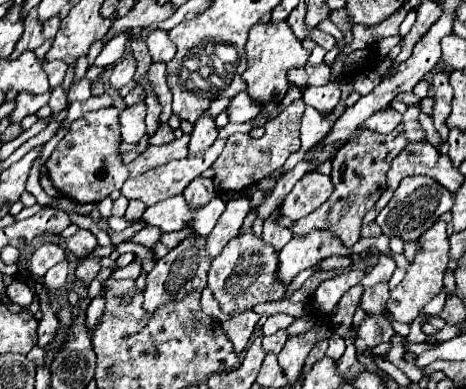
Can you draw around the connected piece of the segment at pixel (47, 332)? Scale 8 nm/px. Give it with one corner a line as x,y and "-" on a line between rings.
42,299
42,307
40,309
42,309
44,315
42,315
42,321
40,321
40,327
38,327
38,345
46,347
54,339
54,335
58,331
58,319
54,315
52,305
46,299

